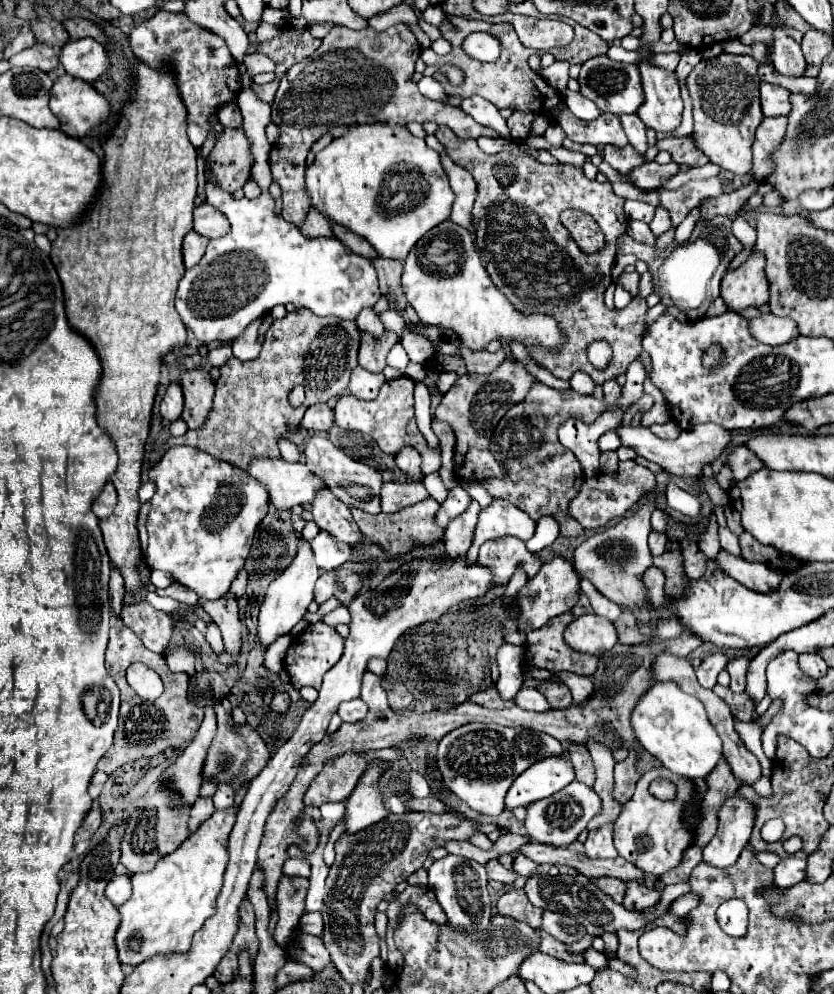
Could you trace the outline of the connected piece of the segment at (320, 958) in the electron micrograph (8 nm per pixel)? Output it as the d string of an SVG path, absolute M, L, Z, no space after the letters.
M305 933L305 935L299 935L297 943L301 943L301 951L291 951L293 943L289 943L285 949L287 955L293 955L293 959L309 965L313 971L323 971L329 967L329 963L331 963L329 951L325 949L321 937L313 937L313 935Z

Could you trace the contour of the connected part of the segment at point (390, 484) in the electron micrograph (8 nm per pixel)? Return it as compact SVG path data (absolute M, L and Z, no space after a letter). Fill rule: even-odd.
M387 481L383 483L381 489L381 507L383 513L397 513L405 507L411 507L411 503L419 503L429 497L423 485L413 485L413 483L397 483L397 481Z

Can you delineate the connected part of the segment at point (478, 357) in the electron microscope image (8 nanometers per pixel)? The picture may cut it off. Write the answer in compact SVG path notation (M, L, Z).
M457 349L453 355L461 357L465 361L467 373L491 373L505 359L505 353L501 349L497 353L489 353L489 351L477 351L475 353L469 349Z

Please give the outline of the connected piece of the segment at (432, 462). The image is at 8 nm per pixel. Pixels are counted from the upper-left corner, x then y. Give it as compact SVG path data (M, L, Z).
M407 377L385 383L375 401L359 401L353 395L339 397L335 407L335 425L349 431L361 431L371 435L381 447L381 451L387 455L397 455L403 447L417 449L419 455L423 457L423 465L421 465L423 475L441 469L441 449L429 447L423 433L417 429L415 415L413 415L413 381Z

